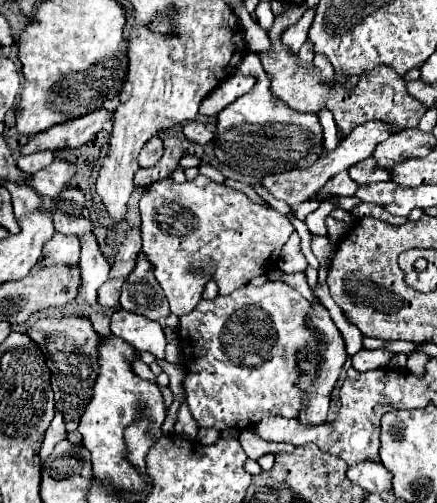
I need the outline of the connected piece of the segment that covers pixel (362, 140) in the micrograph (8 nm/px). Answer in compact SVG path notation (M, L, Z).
M375 120L375 122L361 124L361 126L353 128L353 130L339 142L339 146L337 146L335 150L323 154L311 168L295 168L295 170L281 172L281 174L269 174L269 176L263 178L263 186L265 186L277 200L287 202L289 206L301 204L301 202L313 198L313 196L323 188L323 184L327 184L329 178L333 178L335 174L347 170L349 166L353 166L353 164L357 164L357 162L369 158L371 152L373 152L373 148L375 148L375 144L387 140L387 136L391 136L391 134L393 134L393 128L391 128L391 124L387 124L387 122L381 122L381 120L377 122L377 120Z

